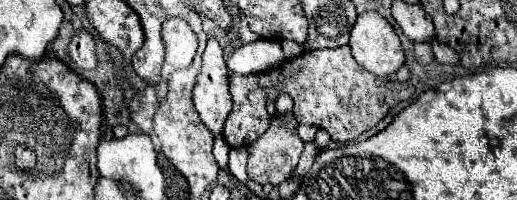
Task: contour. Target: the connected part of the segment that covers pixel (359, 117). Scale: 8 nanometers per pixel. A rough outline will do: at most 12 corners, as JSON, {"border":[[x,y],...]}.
{"border":[[351,49],[305,51],[229,79],[229,147],[251,145],[265,103],[295,99],[299,125],[347,143],[415,87],[355,65]]}

